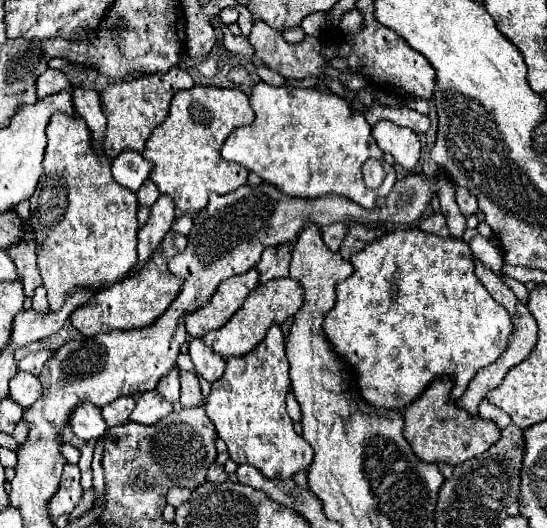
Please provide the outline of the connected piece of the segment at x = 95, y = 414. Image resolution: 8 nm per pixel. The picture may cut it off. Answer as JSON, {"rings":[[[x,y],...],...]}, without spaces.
{"rings":[[[86,402],[84,406],[80,406],[80,410],[76,410],[76,414],[72,414],[72,430],[78,438],[88,442],[104,436],[108,426],[102,416],[102,410]]]}

